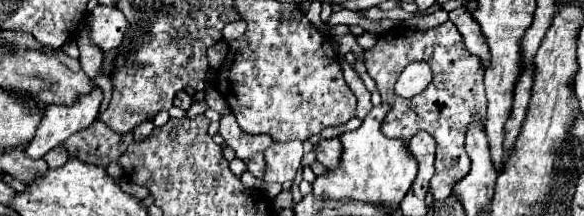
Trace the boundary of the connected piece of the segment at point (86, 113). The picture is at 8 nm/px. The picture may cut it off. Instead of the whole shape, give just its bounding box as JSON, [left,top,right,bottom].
[25,92,101,158]

